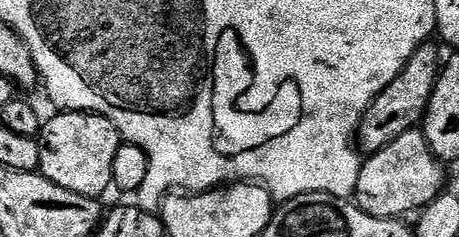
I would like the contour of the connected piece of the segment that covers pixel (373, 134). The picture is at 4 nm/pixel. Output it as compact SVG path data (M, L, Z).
M424 44L416 48L416 52L412 52L400 76L396 76L396 80L392 80L392 84L388 84L388 88L384 88L384 92L380 92L376 100L372 100L368 112L364 112L360 120L356 146L363 155L369 156L383 150L385 146L392 144L392 140L396 140L396 136L404 136L404 132L415 129L425 119L426 109L438 79L438 71L443 62L443 55L438 55L434 44Z

